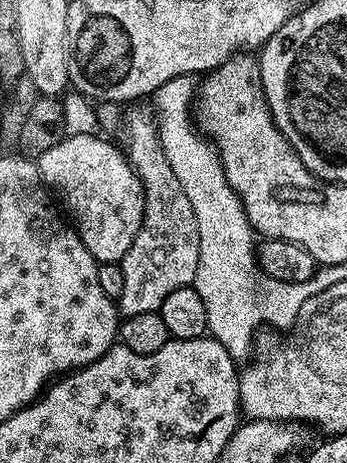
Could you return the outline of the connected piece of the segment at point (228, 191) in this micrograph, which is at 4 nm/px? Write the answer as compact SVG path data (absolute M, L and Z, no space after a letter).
M191 76L175 77L170 83L162 83L154 94L154 116L156 119L156 132L160 135L162 151L166 151L166 159L170 159L170 168L178 183L182 183L182 191L186 191L186 199L190 199L190 207L194 210L194 219L198 219L198 271L194 275L192 285L202 295L202 303L206 303L206 319L208 320L208 333L215 341L222 343L226 351L238 363L249 360L252 353L252 332L256 325L263 321L272 321L275 317L297 316L298 310L306 299L315 297L321 289L325 288L326 281L320 275L312 277L306 283L293 281L273 281L258 274L258 257L254 252L254 230L248 222L248 216L243 203L237 193L228 186L224 168L220 162L220 155L215 145L205 139L198 132L194 124L194 81Z

